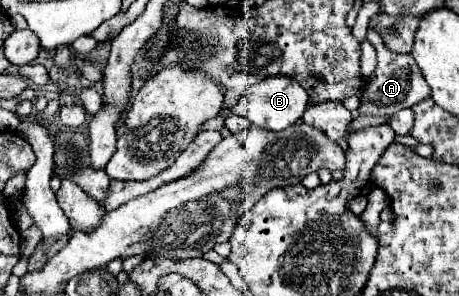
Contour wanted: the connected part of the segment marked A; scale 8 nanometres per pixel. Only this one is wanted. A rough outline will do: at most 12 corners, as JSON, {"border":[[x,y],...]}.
{"border":[[375,28],[377,68],[361,116],[395,114],[431,96],[411,54],[391,52]]}

